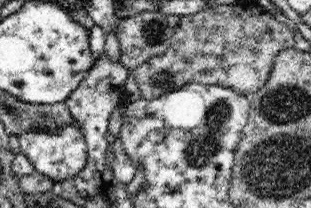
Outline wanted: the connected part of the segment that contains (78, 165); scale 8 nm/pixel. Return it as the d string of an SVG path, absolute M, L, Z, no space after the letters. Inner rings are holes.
M73 120L71 126L61 128L61 132L57 132L57 134L29 132L21 134L18 140L21 152L25 153L29 161L34 165L36 174L43 176L46 180L51 180L53 183L73 180L87 164L88 150L85 137L83 137L83 131L81 131L79 123L75 120Z

